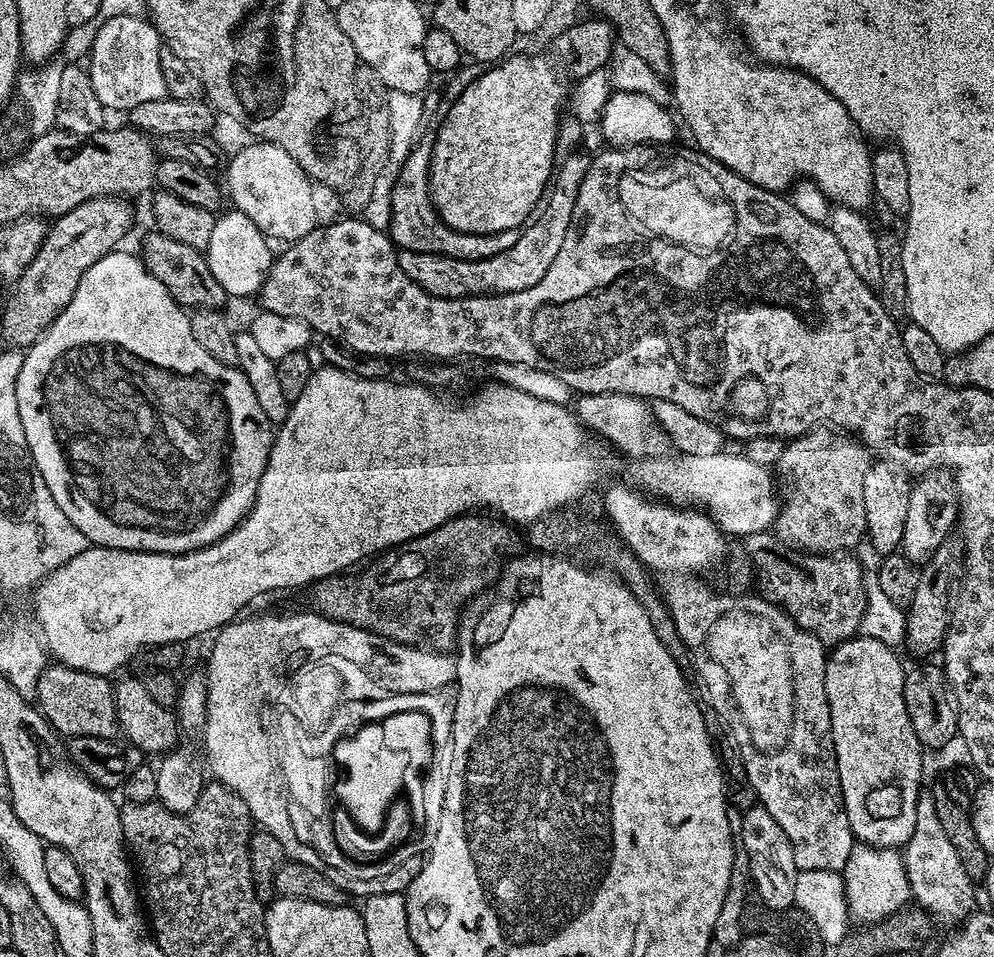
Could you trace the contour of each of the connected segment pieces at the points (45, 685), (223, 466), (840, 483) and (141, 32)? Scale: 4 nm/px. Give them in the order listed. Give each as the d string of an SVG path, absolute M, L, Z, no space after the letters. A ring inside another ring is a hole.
M56 662L41 674L35 699L44 719L61 737L89 736L110 740L120 732L120 724L116 721L114 684L109 677L67 668Z
M109 254L94 262L90 270L78 282L74 298L60 316L36 339L35 344L24 352L22 370L16 379L18 412L22 418L22 430L30 446L30 454L62 514L82 530L82 534L93 545L102 548L121 548L127 552L167 552L183 554L197 548L207 548L228 535L252 510L256 502L256 491L268 465L274 439L262 406L250 386L250 382L239 367L218 362L198 342L188 321L189 313L176 303L162 282L144 268L140 256Z
M812 430L802 436L789 439L784 445L781 457L774 465L774 480L778 485L778 511L774 525L774 533L788 548L797 548L800 554L844 554L855 546L859 540L865 539L868 527L866 526L866 502L862 498L862 486L864 485L864 473L870 467L870 453L859 440L840 430Z
M110 16L103 21L104 25L95 29L90 49L90 59L87 61L86 69L92 80L94 93L98 101L105 109L121 108L127 110L138 106L138 102L154 102L168 96L166 82L162 82L162 62L160 61L160 49L162 37L156 31L156 27L147 19L138 16Z

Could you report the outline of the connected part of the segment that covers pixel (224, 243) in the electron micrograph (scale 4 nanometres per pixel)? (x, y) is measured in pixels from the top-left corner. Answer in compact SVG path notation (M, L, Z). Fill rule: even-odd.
M235 210L228 211L221 213L216 219L210 246L205 253L206 261L214 278L229 297L253 297L264 284L265 274L274 259L274 252L270 250L269 239L258 230L250 218L246 217L246 214Z

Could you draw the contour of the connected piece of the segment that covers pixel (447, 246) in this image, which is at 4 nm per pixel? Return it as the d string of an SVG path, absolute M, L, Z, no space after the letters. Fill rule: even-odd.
M425 131L412 148L407 160L399 167L400 176L390 194L392 212L388 233L393 244L399 249L411 252L427 252L445 255L448 259L480 261L500 254L503 248L496 248L496 232L458 232L439 222L436 210L431 204L428 187L429 166L432 162L433 146L436 141L435 131Z

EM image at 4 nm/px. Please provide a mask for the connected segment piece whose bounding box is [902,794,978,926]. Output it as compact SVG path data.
M932 794L921 795L917 802L914 832L902 848L902 859L908 874L908 884L912 887L911 899L923 908L937 925L959 926L972 915L977 907L978 888L966 874L962 862L958 862L958 850L954 850L950 838L946 838L946 830L942 830L942 821L938 819Z

